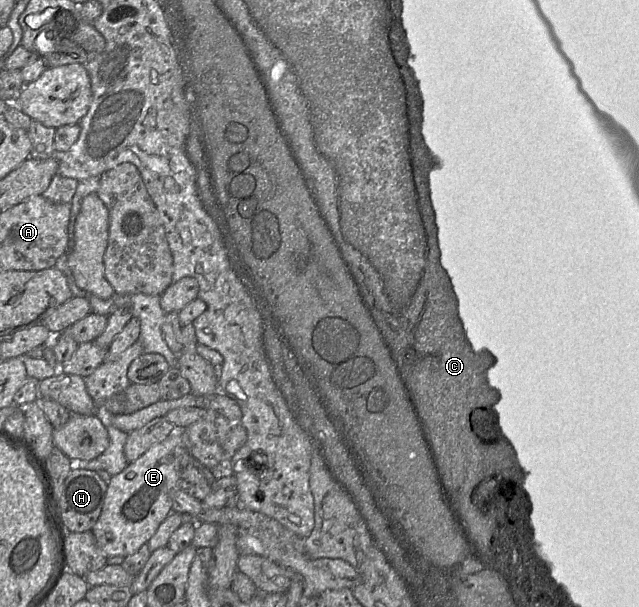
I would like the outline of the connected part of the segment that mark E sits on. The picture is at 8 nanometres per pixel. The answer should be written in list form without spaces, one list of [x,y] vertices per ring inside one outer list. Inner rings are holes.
[[[176,428],[162,442],[153,445],[119,474],[111,476],[100,516],[92,528],[97,545],[106,557],[127,557],[137,552],[173,512],[172,493],[181,485],[182,456],[187,451],[184,430]]]

